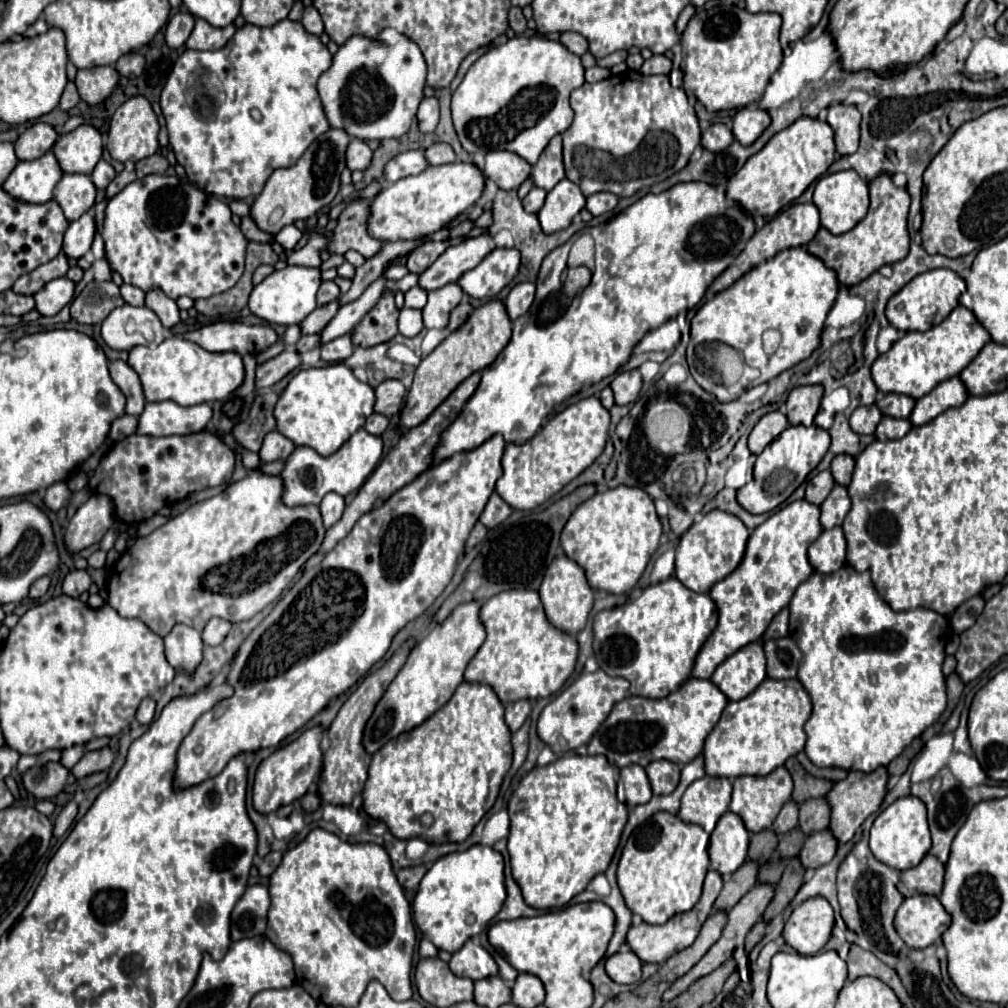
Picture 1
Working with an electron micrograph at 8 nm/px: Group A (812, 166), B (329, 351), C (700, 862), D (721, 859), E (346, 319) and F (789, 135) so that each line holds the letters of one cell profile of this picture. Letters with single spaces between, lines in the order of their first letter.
A F
B
C
D
E

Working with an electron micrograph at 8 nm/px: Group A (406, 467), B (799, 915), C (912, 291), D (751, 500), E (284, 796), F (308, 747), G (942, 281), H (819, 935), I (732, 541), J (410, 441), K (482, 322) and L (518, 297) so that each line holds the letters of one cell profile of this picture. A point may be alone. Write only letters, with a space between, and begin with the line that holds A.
A J
B H
C G
D
E F
I
K
L

